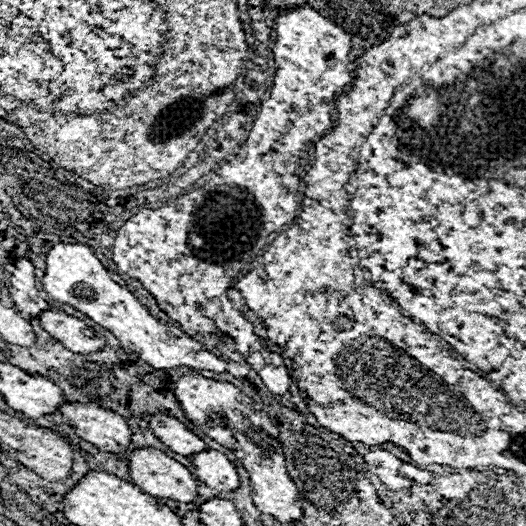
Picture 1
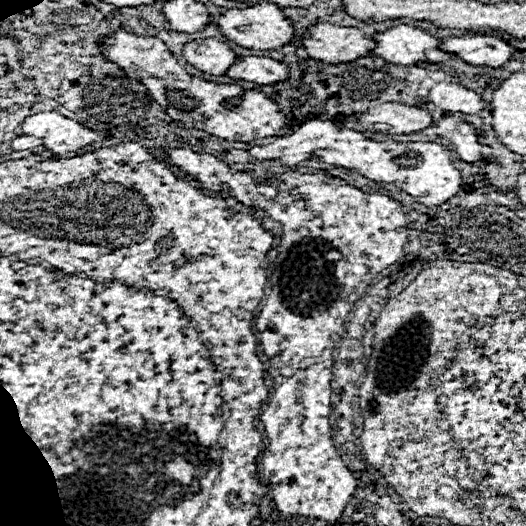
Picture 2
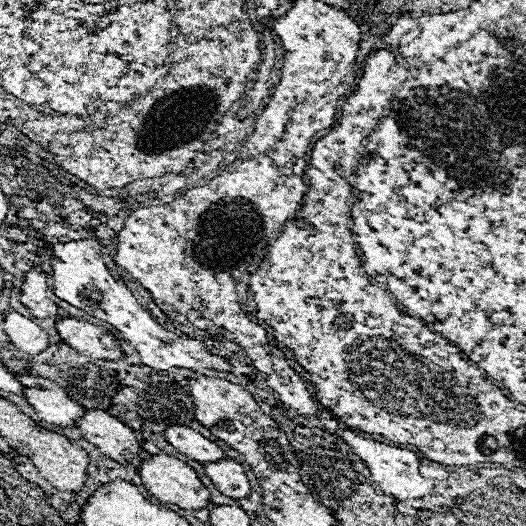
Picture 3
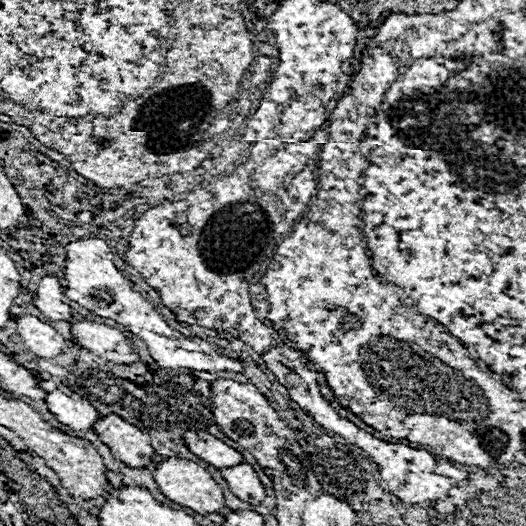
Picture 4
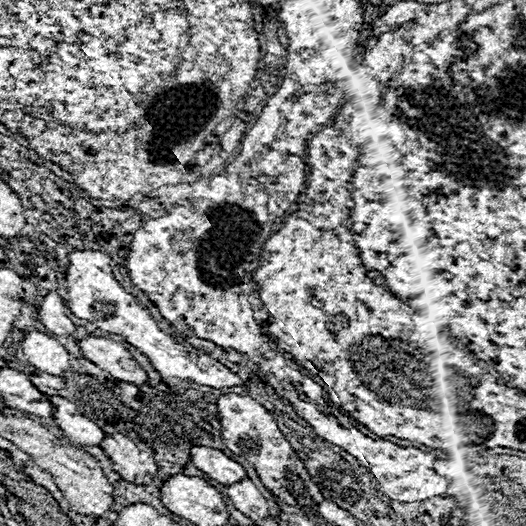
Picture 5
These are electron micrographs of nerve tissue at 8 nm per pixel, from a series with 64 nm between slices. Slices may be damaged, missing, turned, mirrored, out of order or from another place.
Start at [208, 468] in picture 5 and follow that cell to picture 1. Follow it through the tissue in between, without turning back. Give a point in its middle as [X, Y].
[169, 429]

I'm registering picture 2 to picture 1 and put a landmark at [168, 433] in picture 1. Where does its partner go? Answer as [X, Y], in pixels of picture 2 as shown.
[275, 69]

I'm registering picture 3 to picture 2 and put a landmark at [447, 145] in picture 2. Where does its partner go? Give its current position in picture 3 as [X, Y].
[46, 290]

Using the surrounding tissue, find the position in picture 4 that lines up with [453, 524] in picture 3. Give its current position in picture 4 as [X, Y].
[462, 524]

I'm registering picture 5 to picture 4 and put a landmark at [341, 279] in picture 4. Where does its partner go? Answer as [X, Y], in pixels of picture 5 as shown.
[329, 277]

